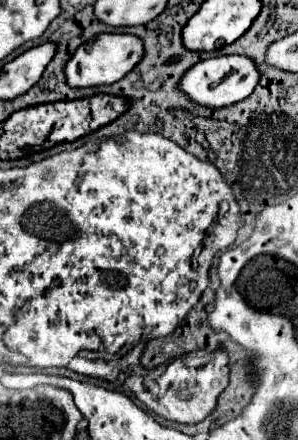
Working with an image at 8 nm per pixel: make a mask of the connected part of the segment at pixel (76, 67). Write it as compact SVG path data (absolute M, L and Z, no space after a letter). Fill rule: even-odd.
M99 34L91 40L91 50L79 46L65 64L65 82L71 88L91 88L121 80L143 56L143 42L129 34Z

